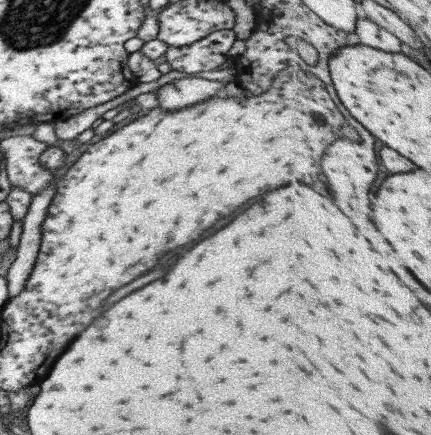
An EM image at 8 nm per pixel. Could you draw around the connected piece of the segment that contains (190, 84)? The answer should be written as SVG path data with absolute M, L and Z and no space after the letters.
M196 75L172 81L157 88L155 92L161 101L161 107L177 111L215 97L217 91L225 86L219 81L208 81L206 76Z

